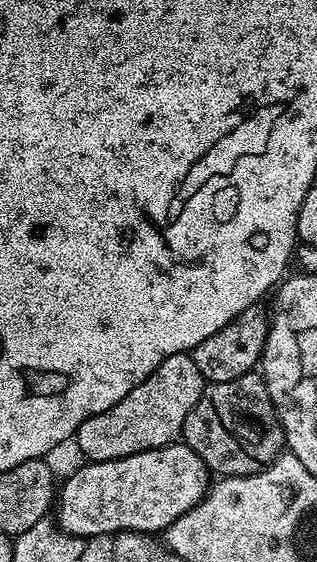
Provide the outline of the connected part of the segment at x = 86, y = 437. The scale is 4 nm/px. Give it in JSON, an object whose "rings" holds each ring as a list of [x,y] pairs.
{"rings":[[[189,353],[168,356],[143,382],[136,384],[124,400],[112,404],[108,412],[100,412],[80,424],[76,443],[83,459],[103,462],[169,446],[181,435],[184,420],[188,420],[188,412],[192,412],[196,400],[200,400],[203,385],[200,368],[196,368]]]}

